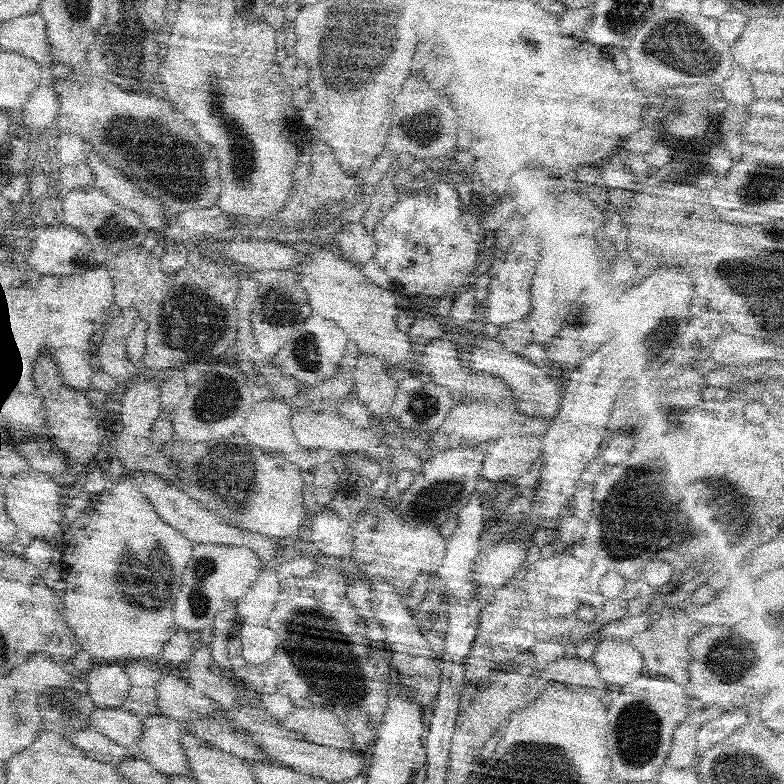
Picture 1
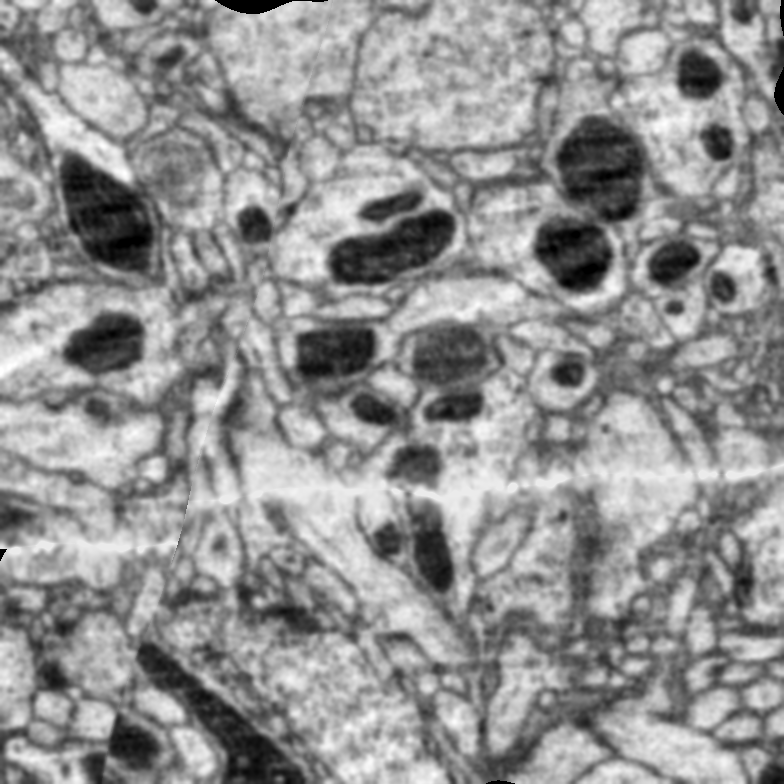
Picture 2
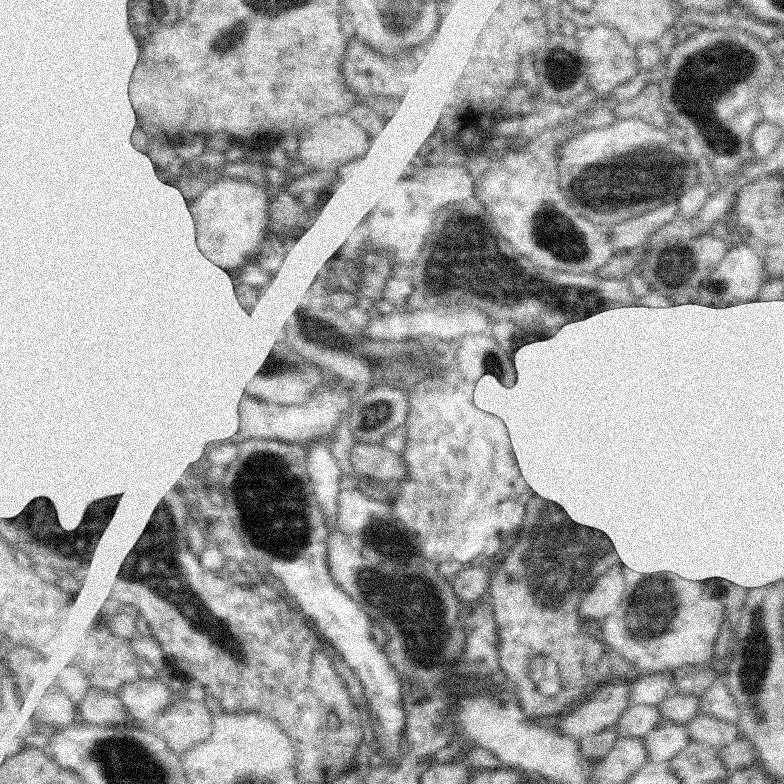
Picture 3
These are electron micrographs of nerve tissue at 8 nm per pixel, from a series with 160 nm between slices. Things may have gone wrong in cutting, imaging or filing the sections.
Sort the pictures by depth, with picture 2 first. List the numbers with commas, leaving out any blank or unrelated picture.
2, 3, 1

